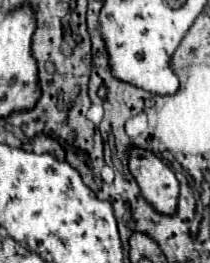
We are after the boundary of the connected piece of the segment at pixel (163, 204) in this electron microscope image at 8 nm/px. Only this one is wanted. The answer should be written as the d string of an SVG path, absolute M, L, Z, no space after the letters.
M129 147L129 171L141 187L141 193L159 213L175 213L179 181L161 159L141 147Z

